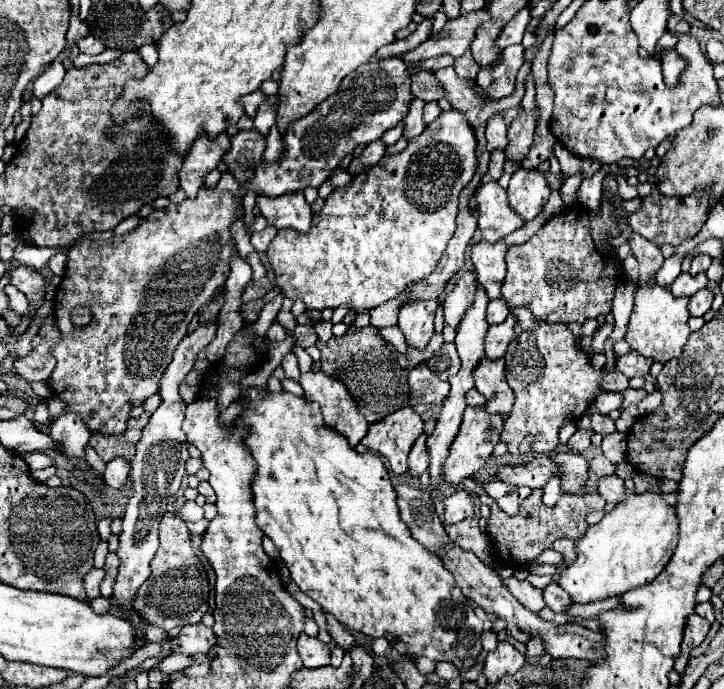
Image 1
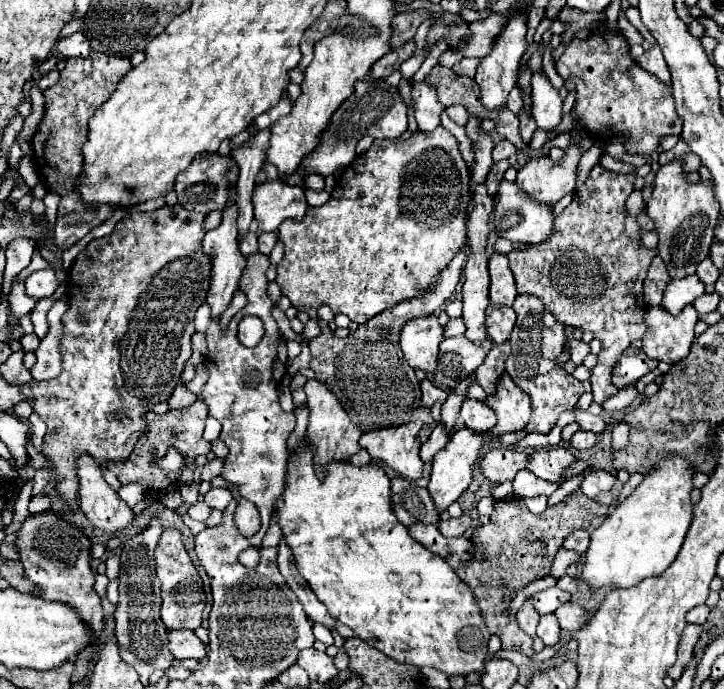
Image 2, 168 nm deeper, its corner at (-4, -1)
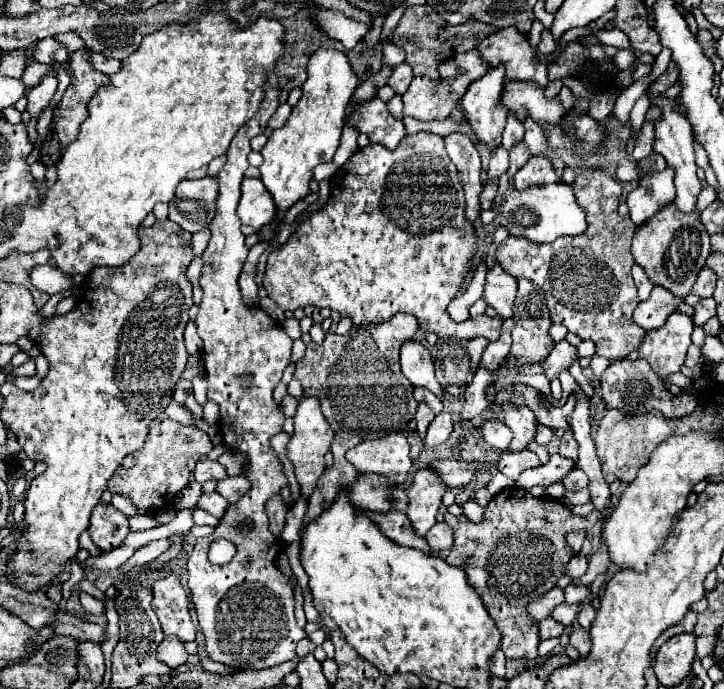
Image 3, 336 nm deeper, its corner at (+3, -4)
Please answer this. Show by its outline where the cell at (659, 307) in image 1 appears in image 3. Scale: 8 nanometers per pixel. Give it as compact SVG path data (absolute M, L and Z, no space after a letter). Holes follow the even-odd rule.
M675 312L661 328L649 330L639 346L639 358L645 358L659 376L679 372L691 346L693 320L687 314Z

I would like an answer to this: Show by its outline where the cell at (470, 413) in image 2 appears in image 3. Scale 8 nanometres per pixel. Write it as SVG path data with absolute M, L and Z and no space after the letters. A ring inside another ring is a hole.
M485 420L481 426L479 426L479 432L483 436L483 440L499 450L505 450L513 438L513 434L509 432L509 428L499 422L499 420Z

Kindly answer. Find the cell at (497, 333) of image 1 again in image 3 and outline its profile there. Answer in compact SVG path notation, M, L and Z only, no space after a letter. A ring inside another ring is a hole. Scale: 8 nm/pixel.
M481 366L477 370L477 374L473 376L473 382L465 390L465 400L467 402L461 410L461 420L471 420L471 418L479 416L489 406L487 390L489 390L491 380L493 380L493 374Z

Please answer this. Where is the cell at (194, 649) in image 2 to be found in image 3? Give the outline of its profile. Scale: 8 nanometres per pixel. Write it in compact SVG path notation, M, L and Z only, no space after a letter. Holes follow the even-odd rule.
M165 636L165 640L157 648L157 660L165 662L169 668L177 668L185 664L189 654L185 652L185 644L177 636Z

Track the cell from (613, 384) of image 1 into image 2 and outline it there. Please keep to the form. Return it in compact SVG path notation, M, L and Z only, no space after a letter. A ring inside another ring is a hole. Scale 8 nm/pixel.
M596 163L586 181L574 189L576 193L570 205L558 215L558 231L554 233L554 237L544 243L530 245L528 249L520 251L514 249L508 253L518 293L532 293L540 297L548 307L548 311L556 317L556 321L582 331L590 331L596 339L602 341L600 355L604 357L598 357L598 363L590 369L592 395L594 401L600 405L618 391L610 381L618 357L630 347L632 341L642 339L648 329L644 323L646 303L642 299L642 281L646 277L650 261L656 257L656 249L644 247L640 239L630 239L624 231L624 219L626 219L624 201L634 191L632 187L634 177L636 173L614 173Z

